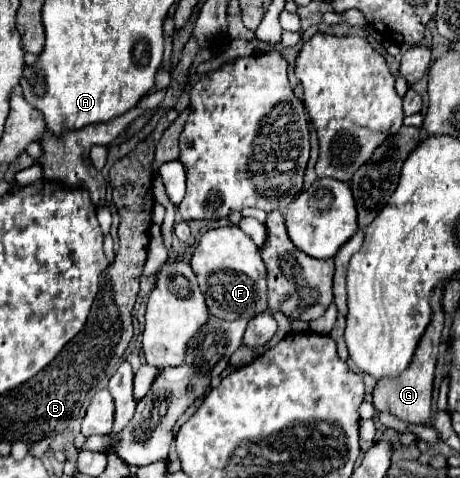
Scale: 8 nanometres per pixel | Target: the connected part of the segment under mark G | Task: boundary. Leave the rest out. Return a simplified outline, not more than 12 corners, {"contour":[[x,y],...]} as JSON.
{"contour":[[443,287],[409,367],[379,379],[377,411],[431,421],[433,371],[443,329]]}

